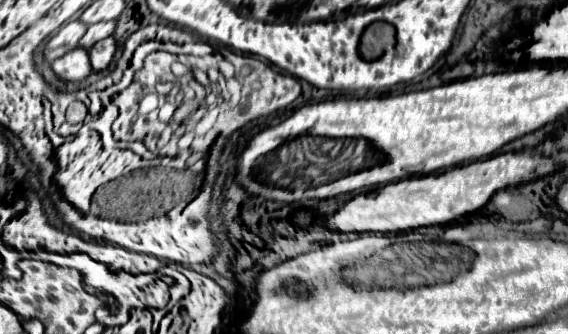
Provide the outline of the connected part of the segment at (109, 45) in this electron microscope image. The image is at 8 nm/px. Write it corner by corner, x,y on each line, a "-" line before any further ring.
114,36
100,40
98,44
94,44
94,46
90,48
92,68
94,68
94,70
104,70
104,68
108,68
108,64
112,62
112,58
114,58
116,52
118,52
118,42
116,42

